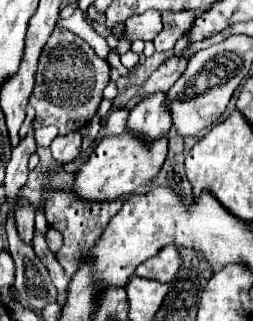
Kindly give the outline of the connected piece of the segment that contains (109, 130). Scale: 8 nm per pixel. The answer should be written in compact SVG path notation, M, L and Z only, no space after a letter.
M127 108L117 110L117 114L109 114L109 118L105 120L105 132L99 132L97 134L97 140L105 138L105 136L123 134L125 132L125 120L127 120L127 116L129 116L129 110Z

